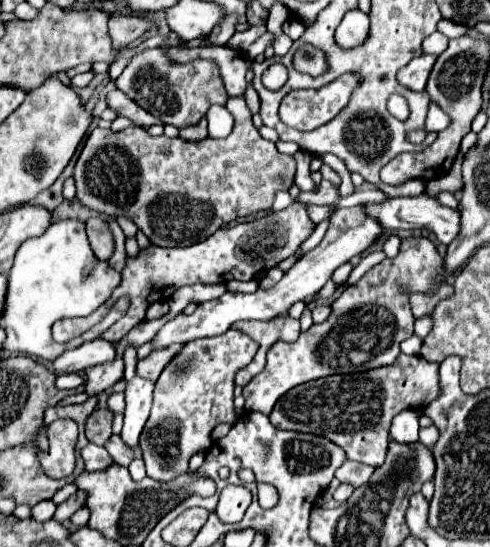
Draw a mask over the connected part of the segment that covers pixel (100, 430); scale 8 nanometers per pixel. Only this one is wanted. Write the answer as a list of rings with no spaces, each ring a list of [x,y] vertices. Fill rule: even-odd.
[[[109,407],[95,409],[87,423],[85,423],[85,437],[95,445],[105,445],[111,437],[111,423],[113,423],[113,411]]]

